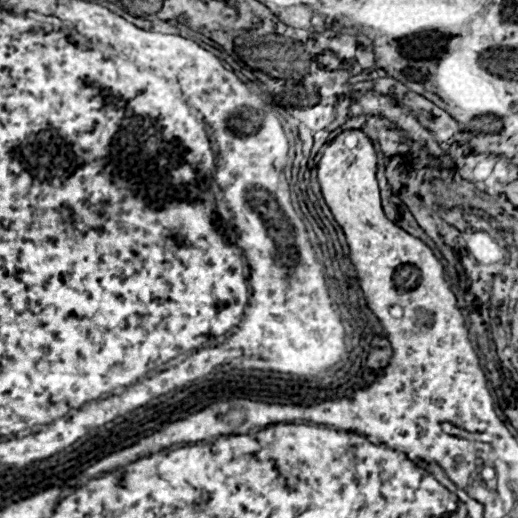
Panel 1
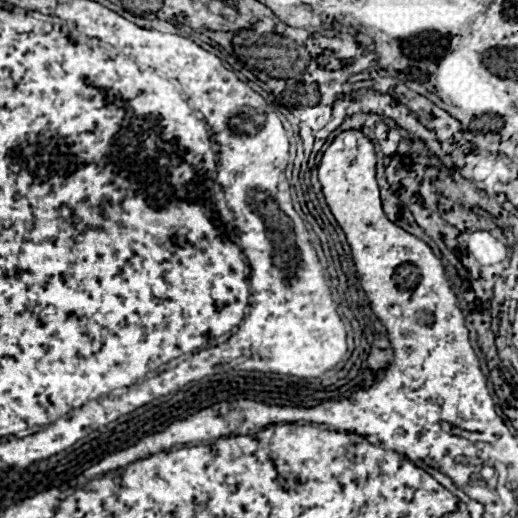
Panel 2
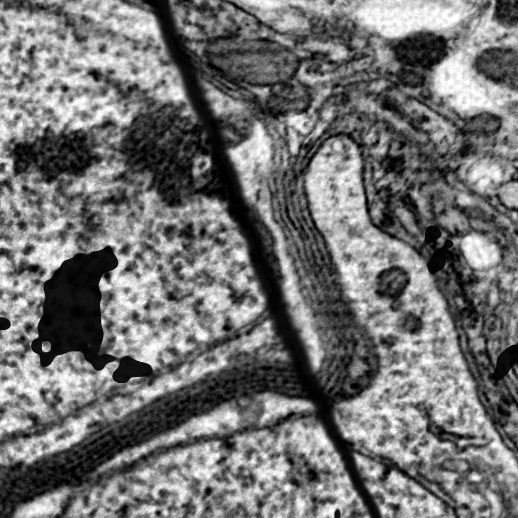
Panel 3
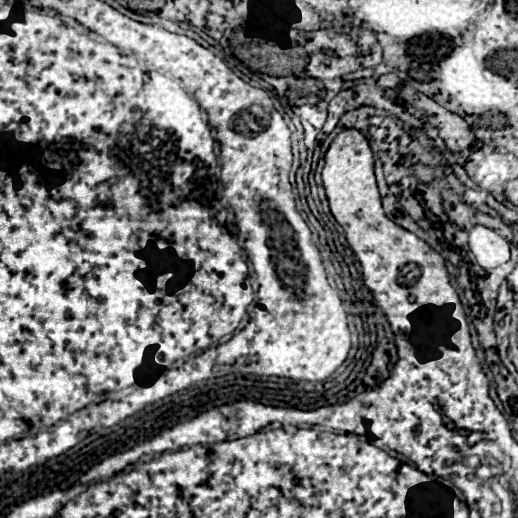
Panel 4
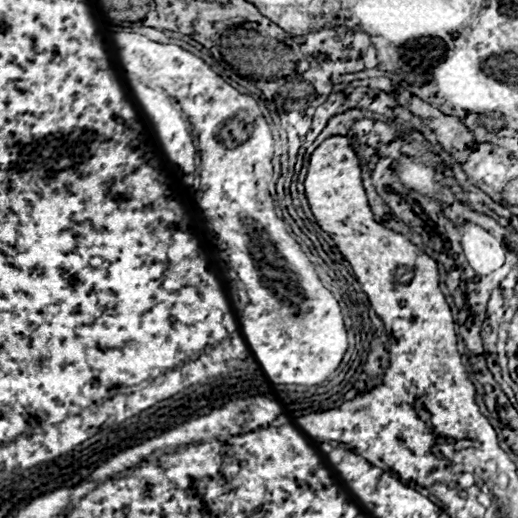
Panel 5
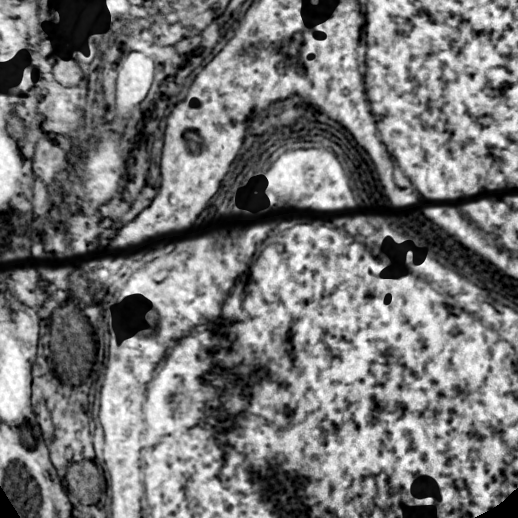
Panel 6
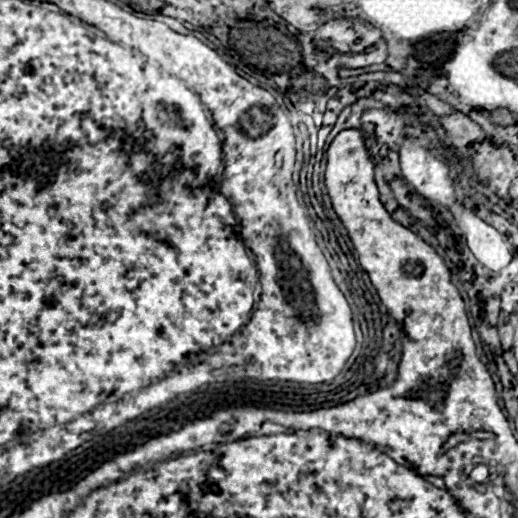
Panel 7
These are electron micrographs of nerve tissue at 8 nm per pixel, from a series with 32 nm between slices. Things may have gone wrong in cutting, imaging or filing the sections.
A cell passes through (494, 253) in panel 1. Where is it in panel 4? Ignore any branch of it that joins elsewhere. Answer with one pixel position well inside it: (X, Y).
(491, 250)

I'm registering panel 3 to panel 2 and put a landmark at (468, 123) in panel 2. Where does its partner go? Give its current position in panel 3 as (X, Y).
(461, 126)

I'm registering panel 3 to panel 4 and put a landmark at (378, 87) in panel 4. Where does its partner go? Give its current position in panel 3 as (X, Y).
(370, 91)

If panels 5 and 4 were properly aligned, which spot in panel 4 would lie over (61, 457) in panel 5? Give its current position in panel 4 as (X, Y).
(52, 461)

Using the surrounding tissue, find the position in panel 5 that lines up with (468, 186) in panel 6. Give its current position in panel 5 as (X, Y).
(245, 474)

